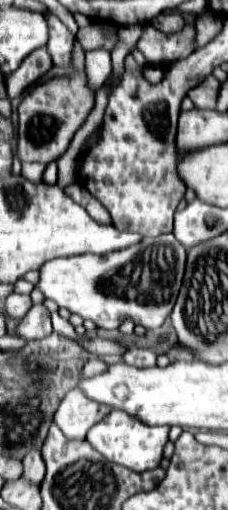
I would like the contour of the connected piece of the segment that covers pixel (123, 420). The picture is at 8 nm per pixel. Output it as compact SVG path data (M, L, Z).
M112 410L102 422L98 422L98 424L94 424L94 428L90 428L86 440L106 460L116 462L120 466L126 466L134 472L146 472L146 470L160 466L164 446L168 442L168 430L170 430L170 426L148 426L122 410Z

